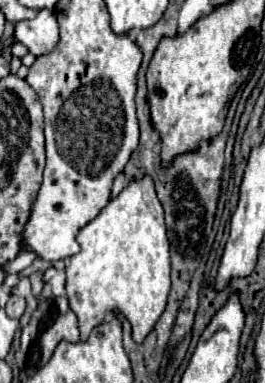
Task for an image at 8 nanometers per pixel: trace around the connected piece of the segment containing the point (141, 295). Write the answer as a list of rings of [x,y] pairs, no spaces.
[[[144,175],[142,179],[130,181],[118,197],[110,199],[110,203],[80,229],[78,243],[80,253],[72,255],[66,267],[66,291],[70,307],[80,321],[80,339],[88,339],[90,331],[102,323],[106,311],[118,309],[132,323],[134,341],[142,343],[162,315],[170,293],[170,243],[166,237],[164,209],[156,197],[152,177]]]

